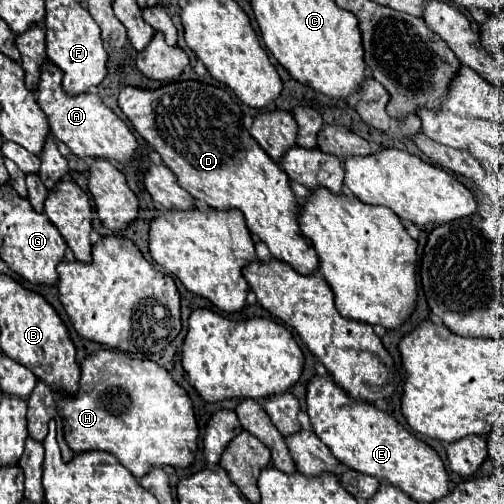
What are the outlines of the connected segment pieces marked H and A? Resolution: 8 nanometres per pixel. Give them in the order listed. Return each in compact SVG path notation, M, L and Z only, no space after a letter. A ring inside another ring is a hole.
M98 350L82 362L82 380L76 396L56 398L58 412L64 418L64 438L78 452L102 450L114 454L136 478L146 476L152 468L192 466L198 450L198 426L192 410L192 400L182 386L166 372L166 368L144 358L132 358L120 350Z
M44 62L40 84L38 84L38 104L46 114L52 134L62 140L76 156L80 158L106 158L116 160L120 164L128 164L134 160L138 142L130 128L108 108L96 94L80 94L68 96L62 90L62 70L52 62Z

